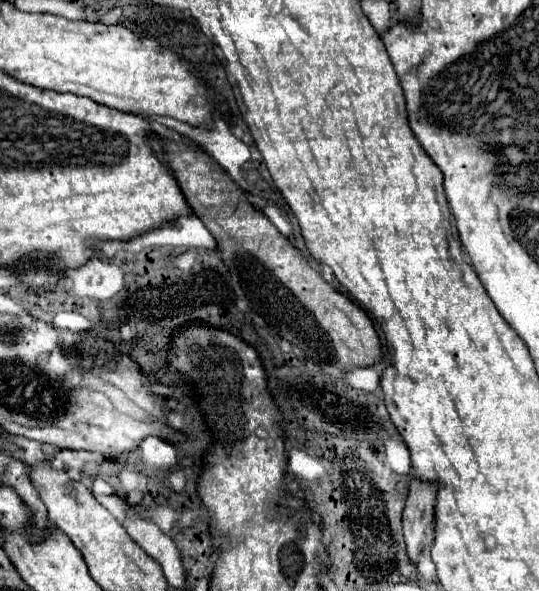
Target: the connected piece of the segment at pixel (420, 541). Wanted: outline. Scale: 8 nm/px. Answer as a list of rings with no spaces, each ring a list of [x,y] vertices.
[[[411,478],[409,496],[403,510],[403,534],[407,542],[407,554],[413,564],[427,544],[433,542],[433,506],[435,506],[435,486]]]

